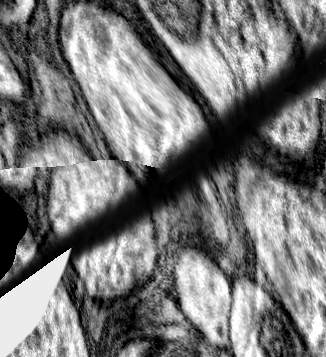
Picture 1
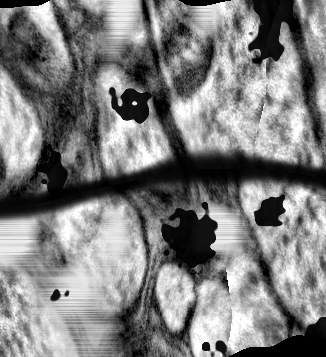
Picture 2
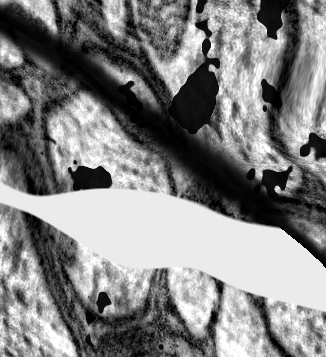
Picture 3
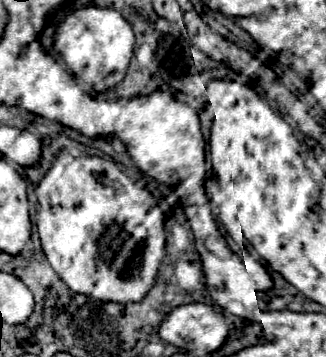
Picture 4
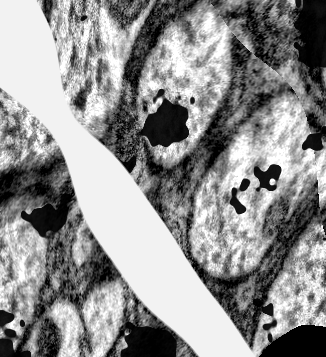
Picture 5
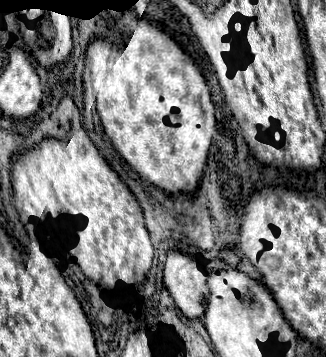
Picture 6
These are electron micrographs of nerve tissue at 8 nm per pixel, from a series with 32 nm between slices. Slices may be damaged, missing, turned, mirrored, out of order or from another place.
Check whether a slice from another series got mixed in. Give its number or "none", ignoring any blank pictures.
4

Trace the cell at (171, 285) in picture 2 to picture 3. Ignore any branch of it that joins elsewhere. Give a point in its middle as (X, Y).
(194, 291)

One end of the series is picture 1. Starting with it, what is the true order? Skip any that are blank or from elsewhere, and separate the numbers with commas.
1, 5, 6, 2, 3

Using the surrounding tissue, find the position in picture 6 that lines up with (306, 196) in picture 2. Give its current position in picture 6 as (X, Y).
(312, 230)

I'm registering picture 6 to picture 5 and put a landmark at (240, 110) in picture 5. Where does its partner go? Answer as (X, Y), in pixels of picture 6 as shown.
(94, 131)

